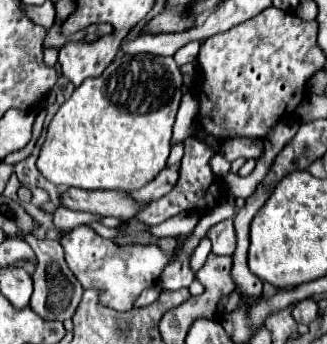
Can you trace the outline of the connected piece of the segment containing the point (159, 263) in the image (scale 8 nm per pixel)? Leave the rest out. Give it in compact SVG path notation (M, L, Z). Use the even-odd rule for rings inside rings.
M77 227L67 235L65 259L77 281L83 289L95 289L99 293L99 303L105 307L113 307L117 311L129 311L133 307L137 295L153 285L163 269L183 251L183 243L187 237L175 237L177 247L167 253L157 243L135 243L135 245L117 245L111 239L103 239L91 227Z

